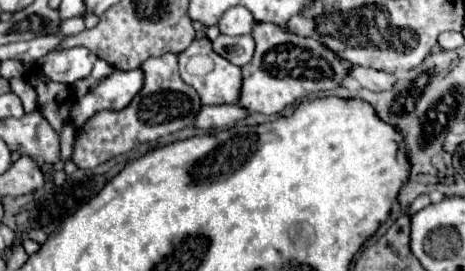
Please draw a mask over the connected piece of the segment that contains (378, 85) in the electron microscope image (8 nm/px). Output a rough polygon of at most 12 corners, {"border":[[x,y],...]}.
{"border":[[351,67],[365,89],[387,91],[397,79],[387,71]]}

